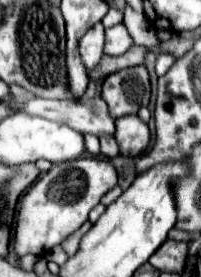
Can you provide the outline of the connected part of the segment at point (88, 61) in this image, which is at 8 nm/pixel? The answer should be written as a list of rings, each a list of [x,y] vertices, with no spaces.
[[[98,22],[96,26],[92,26],[80,40],[80,58],[82,64],[86,68],[86,74],[92,72],[92,68],[96,68],[100,56],[102,56],[102,46],[104,46],[104,26]]]

